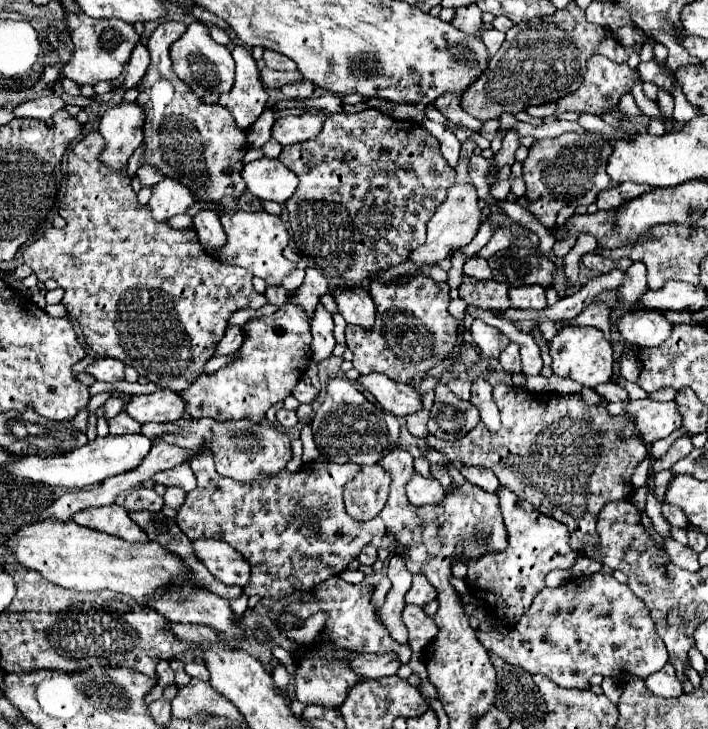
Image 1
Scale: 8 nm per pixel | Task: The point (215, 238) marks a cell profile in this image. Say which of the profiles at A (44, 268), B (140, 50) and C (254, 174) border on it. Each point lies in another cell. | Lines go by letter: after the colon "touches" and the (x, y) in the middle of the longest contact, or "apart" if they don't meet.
A: touches (200, 243)
B: apart
C: apart

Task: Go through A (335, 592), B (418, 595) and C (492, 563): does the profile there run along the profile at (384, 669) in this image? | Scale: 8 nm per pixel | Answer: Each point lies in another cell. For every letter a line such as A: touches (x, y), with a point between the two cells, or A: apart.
A: touches (368, 653)
B: apart
C: apart

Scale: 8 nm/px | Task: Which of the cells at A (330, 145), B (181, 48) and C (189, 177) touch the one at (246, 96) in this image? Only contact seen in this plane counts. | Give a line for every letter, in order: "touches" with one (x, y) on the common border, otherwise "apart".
A: apart
B: touches (234, 76)
C: touches (231, 116)

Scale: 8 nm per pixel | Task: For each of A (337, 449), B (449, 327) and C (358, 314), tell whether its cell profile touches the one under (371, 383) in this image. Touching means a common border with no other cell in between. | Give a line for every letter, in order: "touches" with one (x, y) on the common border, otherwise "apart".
A: touches (388, 412)
B: touches (389, 377)
C: apart

